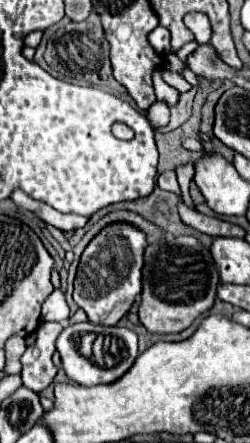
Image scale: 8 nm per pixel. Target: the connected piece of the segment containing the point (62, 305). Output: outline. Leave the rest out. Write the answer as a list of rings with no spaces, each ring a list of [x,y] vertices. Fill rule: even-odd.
[[[55,290],[45,302],[41,310],[41,320],[45,322],[63,322],[69,318],[69,306],[61,290]]]

